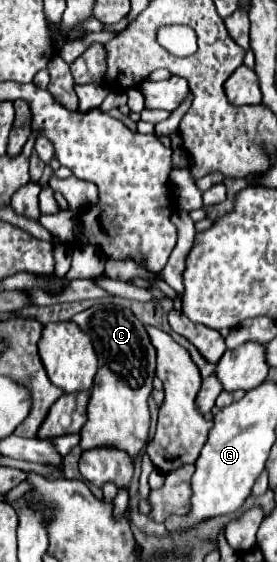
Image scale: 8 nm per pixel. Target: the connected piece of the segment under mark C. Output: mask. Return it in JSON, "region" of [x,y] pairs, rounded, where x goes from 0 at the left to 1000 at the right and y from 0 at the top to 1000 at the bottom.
{"region":[[[350,539],[278,557],[256,571],[314,593],[357,635],[357,657],[314,721],[314,753],[292,763],[292,795],[336,799],[401,792],[458,802],[487,817],[538,770],[531,710],[552,696],[560,617],[545,614],[516,575],[473,557],[473,550],[415,539]]]}

